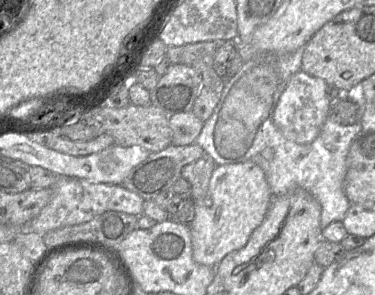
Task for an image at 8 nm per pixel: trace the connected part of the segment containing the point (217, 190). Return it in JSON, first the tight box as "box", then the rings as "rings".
{"box":[190,161,273,267],"rings":[[[252,161],[216,165],[212,172],[207,195],[196,202],[196,213],[190,224],[193,259],[198,264],[216,267],[230,252],[246,245],[250,235],[258,227],[271,205],[273,194],[264,170]]]}

